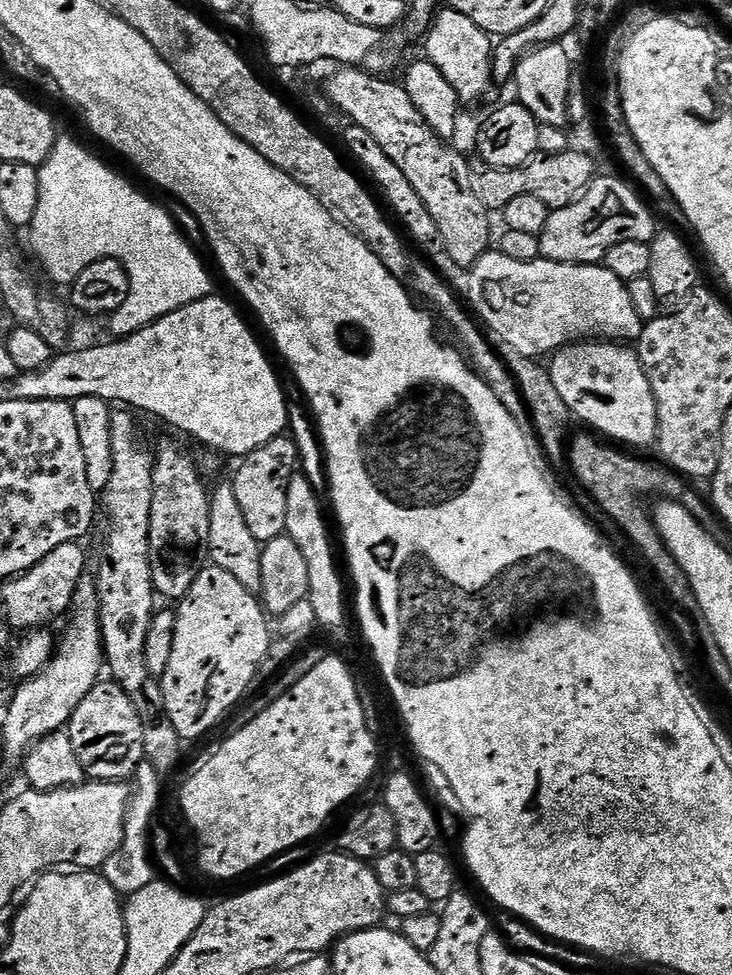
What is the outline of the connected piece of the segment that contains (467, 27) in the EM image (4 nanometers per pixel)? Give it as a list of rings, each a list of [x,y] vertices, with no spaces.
[[[445,7],[437,15],[427,36],[423,37],[423,55],[438,70],[442,70],[442,78],[454,86],[461,105],[476,104],[494,87],[492,78],[492,54],[494,51],[493,37],[484,32],[466,14]]]

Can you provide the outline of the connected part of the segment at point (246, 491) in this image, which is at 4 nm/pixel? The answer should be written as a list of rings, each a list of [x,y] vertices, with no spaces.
[[[285,434],[266,442],[249,456],[243,457],[236,477],[230,480],[234,494],[238,497],[242,515],[246,517],[246,526],[261,546],[286,533],[286,490],[290,490],[290,478],[297,471],[300,460],[300,448]]]

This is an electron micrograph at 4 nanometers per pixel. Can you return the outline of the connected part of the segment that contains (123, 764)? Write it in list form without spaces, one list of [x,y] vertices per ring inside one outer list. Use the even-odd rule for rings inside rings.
[[[114,682],[96,684],[94,690],[82,698],[78,710],[74,710],[66,731],[70,742],[74,742],[74,754],[78,754],[78,762],[82,762],[82,770],[89,781],[124,782],[135,777],[136,767],[144,759],[144,723],[122,686]]]

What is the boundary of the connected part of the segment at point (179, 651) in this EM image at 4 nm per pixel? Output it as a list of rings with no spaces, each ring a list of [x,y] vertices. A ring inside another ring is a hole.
[[[215,566],[201,568],[198,578],[194,578],[194,586],[190,586],[190,590],[178,602],[175,613],[174,650],[170,650],[170,666],[166,666],[159,682],[164,713],[181,741],[188,742],[206,735],[251,686],[256,667],[268,656],[269,617],[257,593],[246,590],[238,578],[233,578],[227,570]]]

